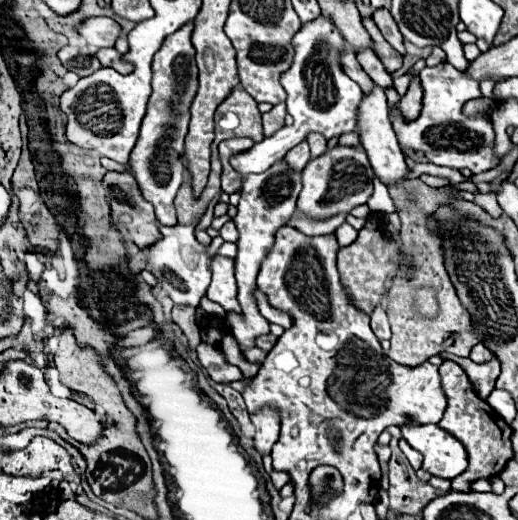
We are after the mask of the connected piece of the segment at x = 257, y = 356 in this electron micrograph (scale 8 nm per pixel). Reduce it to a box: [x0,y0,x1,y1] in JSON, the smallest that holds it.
[239,346,267,364]

